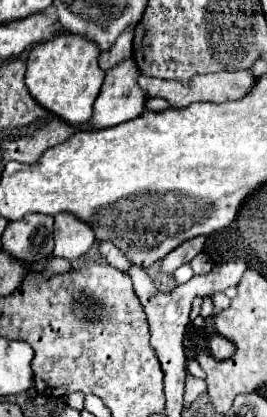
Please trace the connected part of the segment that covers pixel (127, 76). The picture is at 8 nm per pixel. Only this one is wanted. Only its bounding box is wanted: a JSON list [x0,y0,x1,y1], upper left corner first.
[92,58,146,128]

